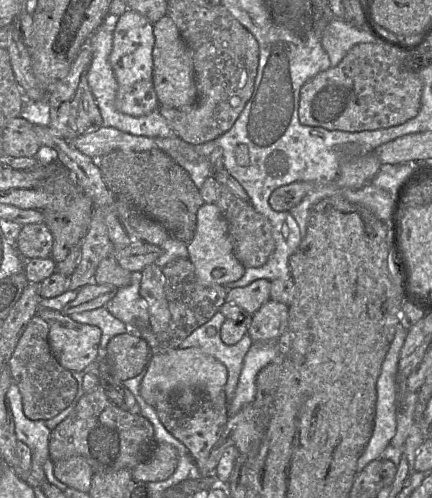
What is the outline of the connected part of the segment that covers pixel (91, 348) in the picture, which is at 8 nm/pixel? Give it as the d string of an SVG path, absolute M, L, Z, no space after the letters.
M47 307L37 313L49 324L48 342L59 364L70 372L81 372L97 358L101 330L97 326L78 323L62 311Z

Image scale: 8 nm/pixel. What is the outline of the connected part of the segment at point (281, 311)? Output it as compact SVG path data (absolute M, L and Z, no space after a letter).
M272 299L252 315L247 334L253 342L275 343L288 331L288 306Z

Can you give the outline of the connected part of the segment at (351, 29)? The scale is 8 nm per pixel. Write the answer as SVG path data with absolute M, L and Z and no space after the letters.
M333 18L322 34L322 46L332 67L337 66L356 44L381 42L368 30L356 28L344 20Z

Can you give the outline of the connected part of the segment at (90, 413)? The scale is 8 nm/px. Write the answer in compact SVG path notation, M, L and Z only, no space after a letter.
M99 384L92 391L85 392L76 402L72 412L51 430L49 458L57 462L72 456L82 456L94 473L111 473L122 469L132 470L150 456L156 443L152 423L141 414L132 414L128 410L113 405L107 398L102 385Z

